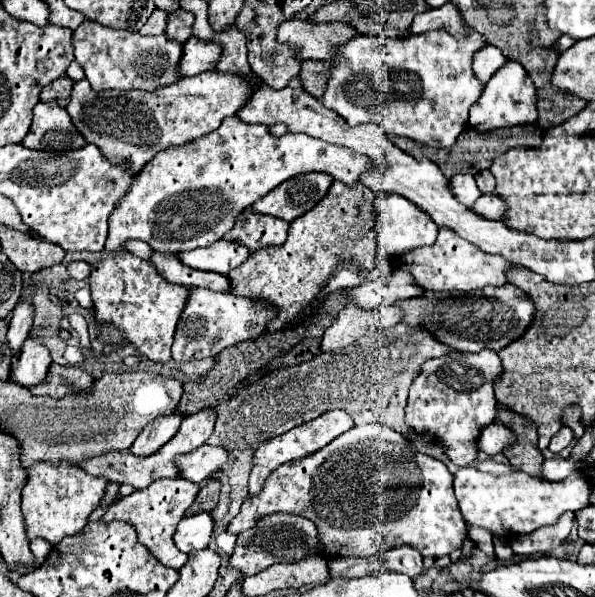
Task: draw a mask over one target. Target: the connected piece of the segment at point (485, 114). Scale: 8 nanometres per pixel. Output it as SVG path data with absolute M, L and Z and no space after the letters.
M507 60L497 74L485 84L481 98L469 110L469 124L477 130L489 128L503 128L503 126L519 126L519 124L533 124L537 120L537 96L535 86L529 80L525 68L517 60Z

